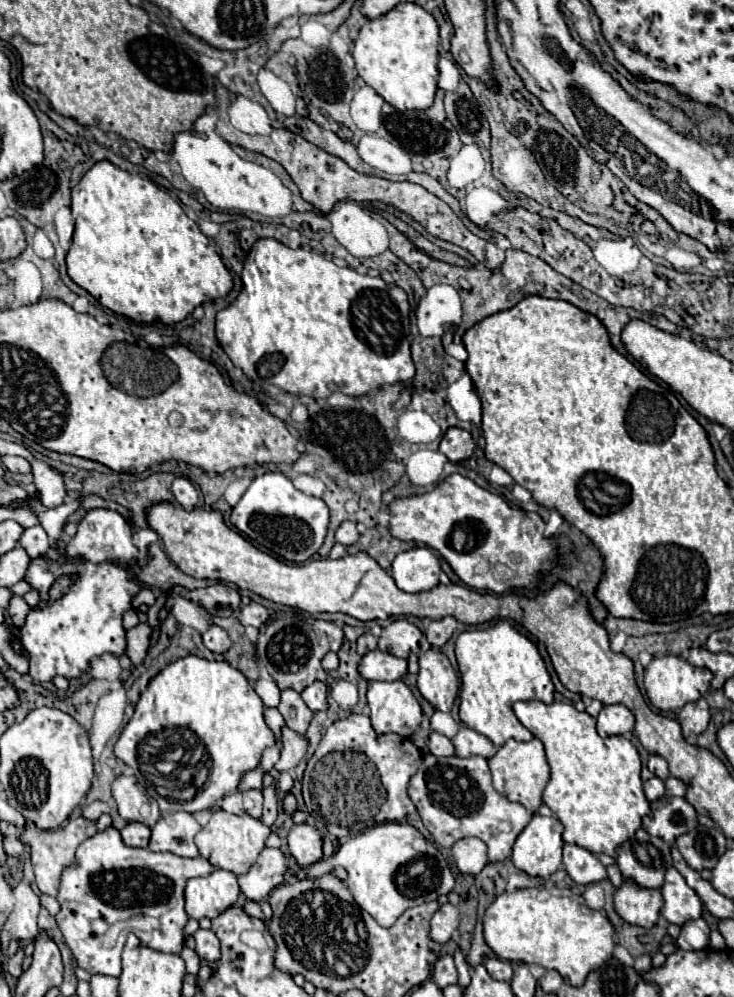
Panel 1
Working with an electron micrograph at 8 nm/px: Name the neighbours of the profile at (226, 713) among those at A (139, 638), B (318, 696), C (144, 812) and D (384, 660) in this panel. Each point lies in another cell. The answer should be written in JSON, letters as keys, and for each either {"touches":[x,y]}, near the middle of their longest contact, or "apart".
{"A":"apart","B":"apart","C":{"touches":[147,792]},"D":"apart"}

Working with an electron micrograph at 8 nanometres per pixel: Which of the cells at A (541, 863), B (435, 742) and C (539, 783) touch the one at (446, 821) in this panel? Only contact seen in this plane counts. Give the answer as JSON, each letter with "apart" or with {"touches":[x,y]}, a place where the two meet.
{"A":{"touches":[518,835]},"B":{"touches":[441,755]},"C":{"touches":[502,794]}}

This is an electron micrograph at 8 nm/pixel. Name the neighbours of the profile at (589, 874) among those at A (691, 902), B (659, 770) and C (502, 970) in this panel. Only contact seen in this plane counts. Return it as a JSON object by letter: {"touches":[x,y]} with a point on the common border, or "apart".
{"A":"apart","B":"apart","C":"apart"}

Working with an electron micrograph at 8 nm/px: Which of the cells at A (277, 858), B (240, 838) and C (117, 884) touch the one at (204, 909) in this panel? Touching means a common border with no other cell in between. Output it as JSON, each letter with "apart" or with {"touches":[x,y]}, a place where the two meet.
{"A":{"touches":[238,886]},"B":{"touches":[228,870]},"C":{"touches":[185,886]}}

